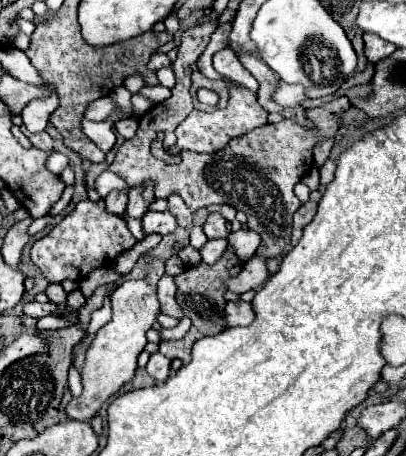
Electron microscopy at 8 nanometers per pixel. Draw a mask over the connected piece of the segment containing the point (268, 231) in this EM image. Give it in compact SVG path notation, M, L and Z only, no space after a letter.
M218 19L208 21L204 25L190 27L182 33L182 43L178 47L178 57L172 63L176 87L172 89L172 97L166 99L160 105L154 105L148 113L140 117L138 131L132 139L124 141L122 147L116 153L114 163L108 167L108 171L120 175L130 187L144 185L148 179L156 183L156 197L166 199L170 193L178 193L192 211L198 211L200 207L212 205L212 203L228 203L236 207L238 211L244 211L248 215L248 227L252 231L258 231L262 237L262 243L258 247L258 257L264 261L278 257L292 237L292 215L302 207L300 199L294 195L294 185L304 177L304 173L310 171L312 161L312 147L316 139L320 137L334 137L338 131L338 115L340 111L346 111L350 107L348 97L332 99L330 103L308 109L306 115L312 119L312 123L318 127L318 131L306 131L304 127L284 119L280 123L268 123L264 127L252 129L240 137L234 137L222 151L212 155L200 155L192 151L182 151L182 161L178 165L166 165L164 161L156 159L150 153L150 143L156 137L158 131L172 135L174 129L186 119L186 115L194 109L192 97L190 97L190 75L192 65L198 61L198 57L204 53L210 35L216 31Z

